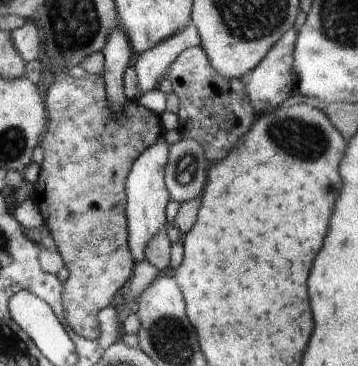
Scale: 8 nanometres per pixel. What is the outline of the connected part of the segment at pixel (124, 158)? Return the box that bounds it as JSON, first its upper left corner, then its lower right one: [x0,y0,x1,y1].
[34,70,164,340]

